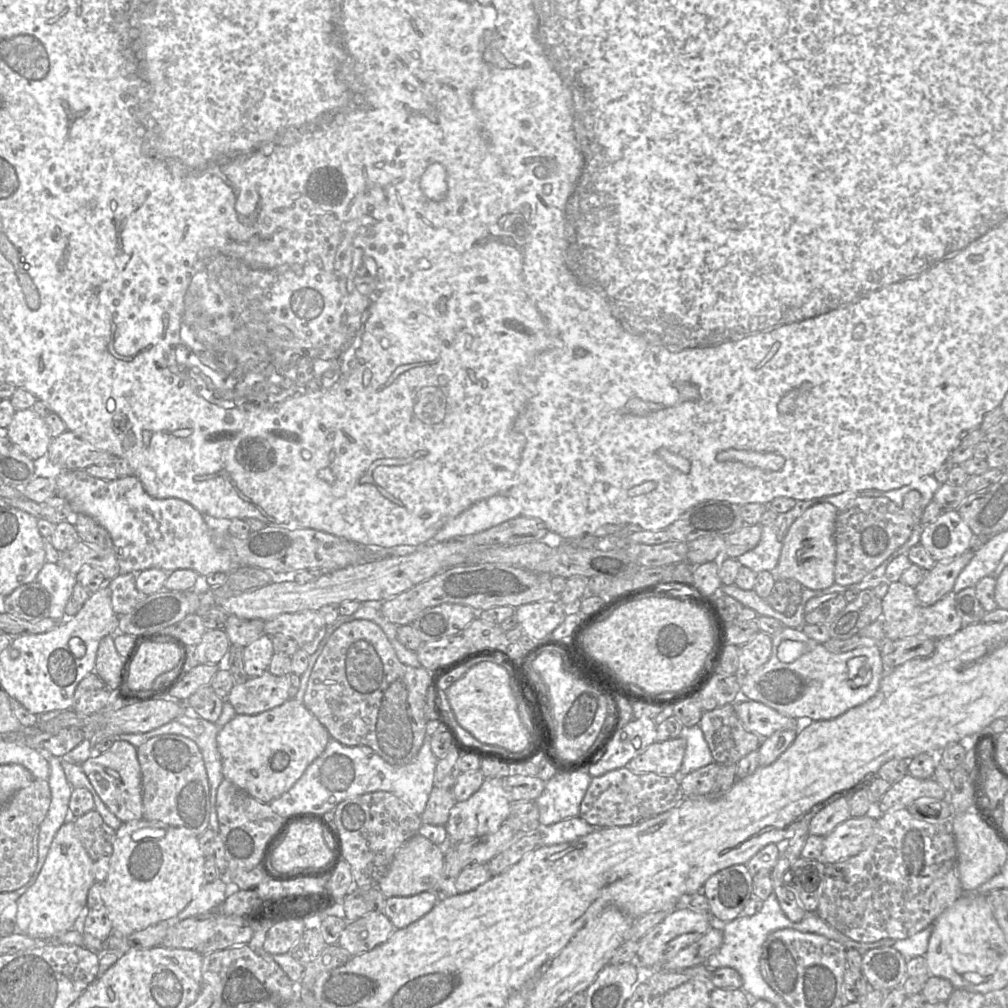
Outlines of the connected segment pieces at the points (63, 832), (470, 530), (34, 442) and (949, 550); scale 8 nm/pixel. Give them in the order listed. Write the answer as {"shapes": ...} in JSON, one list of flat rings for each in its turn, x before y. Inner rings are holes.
{"shapes":[[[65,822,52,840,35,883,16,901,17,912,14,919,16,932,34,939,54,939,57,935,72,929,81,910,87,907,87,894,94,882,92,861,78,838,74,822]],[[497,493,487,498,484,498,465,511,454,517,453,519,449,520,434,536,433,541,436,542,443,542,451,540,455,537,462,537,466,535,472,535,494,526,497,526,503,522,511,520,521,516,521,506,520,504,509,496,507,493]],[[31,408,17,410,4,433,33,461,48,453,52,440,46,422]],[[957,510,943,512,936,521,924,526,920,544,937,562,947,562,973,547,977,549,984,538,975,538]]]}

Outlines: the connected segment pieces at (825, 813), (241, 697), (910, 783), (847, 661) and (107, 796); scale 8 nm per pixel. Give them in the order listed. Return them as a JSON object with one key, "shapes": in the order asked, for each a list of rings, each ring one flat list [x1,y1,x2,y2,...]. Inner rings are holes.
{"shapes":[[[840,797,813,816,809,822,809,833,825,837,850,817,849,797]],[[266,670,261,676,249,677,244,683,234,684,227,701,237,714,255,715,282,705,288,699,290,688,289,675,275,676]],[[909,773,891,785,879,802,882,813,906,808,919,798,947,800,947,791,934,778,916,778]],[[787,626,770,636,772,652,769,660,754,672,741,671,740,698,761,702,799,722,832,720,847,710,864,704,877,693,880,682,886,673,880,646,859,647,848,652,831,653,822,644,806,636,801,629]],[[116,740,109,750,99,756,91,756,81,763,81,768,105,806,122,823,143,818,142,776,137,758,137,748,127,741]]]}

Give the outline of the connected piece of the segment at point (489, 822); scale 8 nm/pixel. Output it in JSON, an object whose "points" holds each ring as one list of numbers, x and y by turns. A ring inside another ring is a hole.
{"points":[[485,778,478,791,467,800,456,802,450,810,449,819,445,825,450,842,470,841,496,832,509,817,511,804,503,788,502,779]]}

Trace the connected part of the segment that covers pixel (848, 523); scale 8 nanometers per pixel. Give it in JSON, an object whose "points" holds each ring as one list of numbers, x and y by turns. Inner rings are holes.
{"points":[[911,490,904,495,902,508,886,497,861,496,850,501,835,522,835,583,842,586,859,583,901,547,912,535,913,511,920,500,921,494]]}

